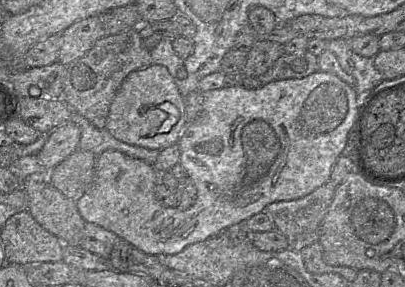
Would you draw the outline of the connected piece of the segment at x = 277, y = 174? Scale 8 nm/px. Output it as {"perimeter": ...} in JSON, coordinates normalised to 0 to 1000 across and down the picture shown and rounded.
{"perimeter":[[[790,244],[751,272],[672,282],[635,310],[556,300],[546,310],[506,321],[501,324],[499,383],[477,422],[459,432],[437,495],[444,523],[442,568],[484,652],[484,697],[469,725],[444,732],[435,721],[405,721],[385,697],[380,659],[393,634],[395,606],[380,575],[370,575],[346,554],[323,551],[286,523],[264,523],[240,544],[230,631],[205,683],[185,704],[193,735],[212,774],[230,777],[284,812],[291,826],[360,885],[380,892],[437,885],[464,854],[504,840],[570,784],[605,774],[620,753],[649,739],[652,725],[674,704],[746,690],[785,652],[812,638],[820,585],[842,540],[864,470],[889,345],[872,303],[847,286],[830,261]]]}

